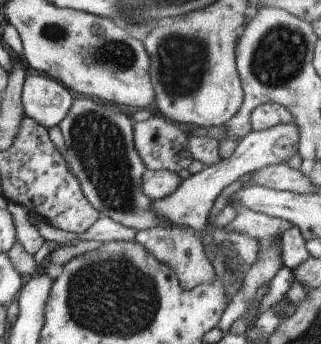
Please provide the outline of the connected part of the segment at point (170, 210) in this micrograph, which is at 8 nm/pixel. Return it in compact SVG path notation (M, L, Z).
M279 123L275 127L267 127L261 131L253 131L251 129L237 142L233 153L227 158L222 159L217 165L211 165L201 171L189 175L179 183L179 187L157 201L151 201L151 211L161 217L167 219L169 223L186 226L195 231L202 232L206 218L208 217L211 203L217 199L217 195L221 193L224 187L227 187L233 181L237 181L241 175L253 173L262 167L268 165L279 165L286 163L289 157L298 153L299 145L299 127L296 123Z

